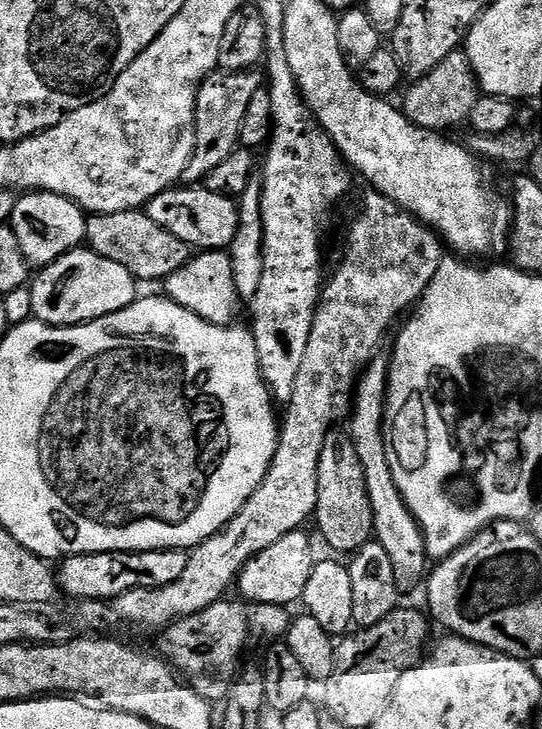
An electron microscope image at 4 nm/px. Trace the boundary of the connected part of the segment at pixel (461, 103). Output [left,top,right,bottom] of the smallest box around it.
[402,50,482,134]

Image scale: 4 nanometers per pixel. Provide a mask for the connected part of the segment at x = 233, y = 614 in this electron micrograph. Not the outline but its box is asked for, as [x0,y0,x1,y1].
[159,598,290,702]

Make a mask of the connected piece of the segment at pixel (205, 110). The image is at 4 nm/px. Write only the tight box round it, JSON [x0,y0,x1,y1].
[182,70,262,185]

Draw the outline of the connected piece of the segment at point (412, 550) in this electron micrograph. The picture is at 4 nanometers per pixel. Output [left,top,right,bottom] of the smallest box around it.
[350,359,430,594]

